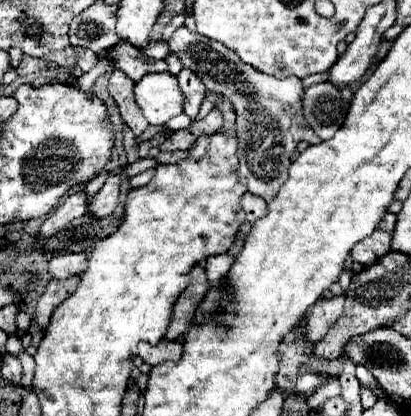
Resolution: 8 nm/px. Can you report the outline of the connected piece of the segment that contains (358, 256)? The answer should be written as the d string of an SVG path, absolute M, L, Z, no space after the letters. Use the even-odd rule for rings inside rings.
M387 212L383 216L383 220L379 222L379 226L375 228L375 232L351 250L353 260L369 266L369 264L377 262L381 256L385 256L391 250L393 228L395 228L395 214Z

